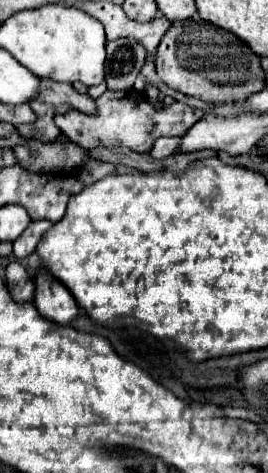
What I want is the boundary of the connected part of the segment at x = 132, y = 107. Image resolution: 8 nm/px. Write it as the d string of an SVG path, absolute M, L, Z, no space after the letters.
M105 91L99 99L97 99L97 115L85 115L79 111L67 111L63 115L55 117L55 125L61 129L61 133L77 143L79 147L85 149L93 149L101 145L107 147L129 147L137 153L147 153L153 147L153 141L159 137L175 137L175 135L183 135L195 121L199 121L203 117L201 111L191 109L183 103L173 103L169 107L163 107L161 111L153 109L149 105L149 101L145 99L145 95L135 93L135 91Z

